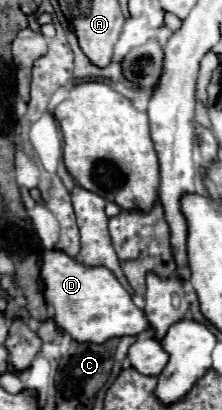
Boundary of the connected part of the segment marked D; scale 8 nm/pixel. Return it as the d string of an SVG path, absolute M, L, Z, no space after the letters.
M44 249L40 279L46 285L44 299L50 307L50 317L76 343L104 343L112 337L138 335L150 329L144 311L134 305L130 293L106 267L88 267L60 249Z

